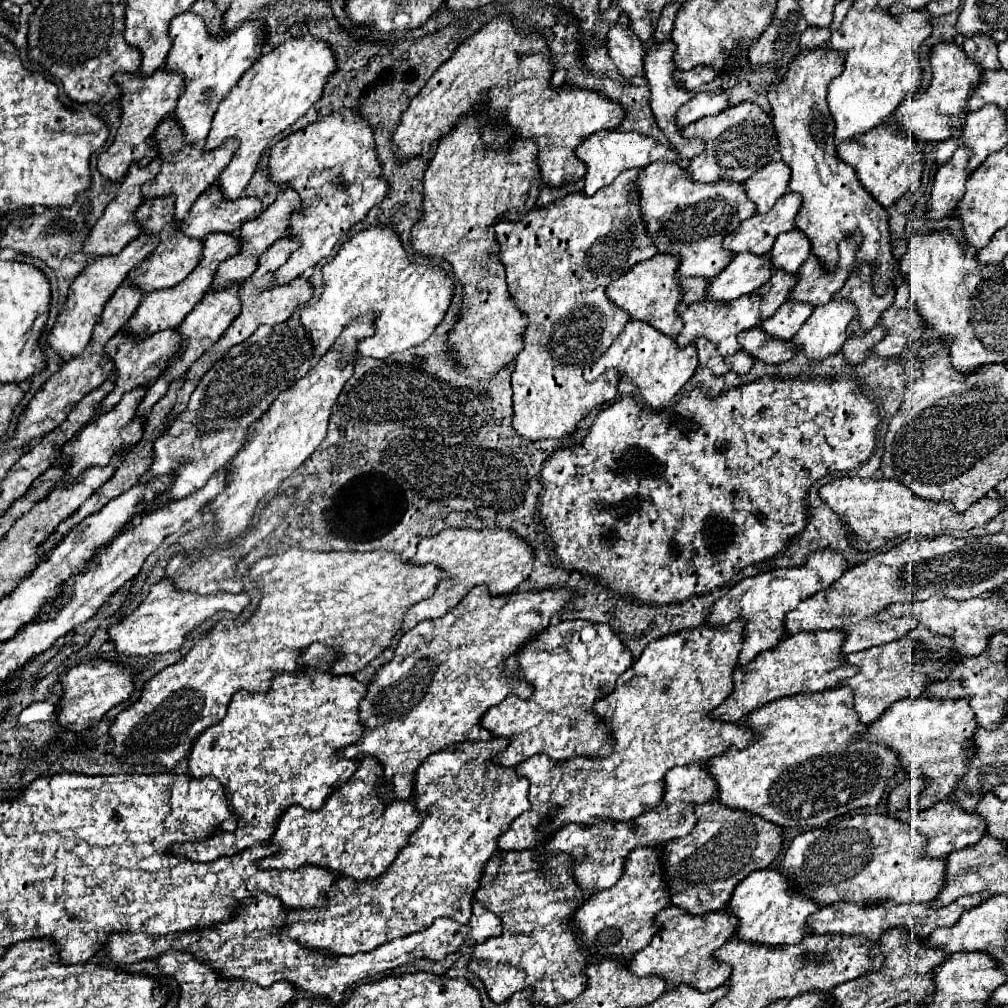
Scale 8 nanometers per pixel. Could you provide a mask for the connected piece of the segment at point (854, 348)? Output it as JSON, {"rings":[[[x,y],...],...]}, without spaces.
{"rings":[[[852,319],[850,331],[848,331],[848,339],[846,339],[844,345],[842,345],[844,361],[846,361],[848,365],[858,365],[858,363],[862,363],[862,361],[868,357],[866,349],[870,349],[872,345],[876,345],[876,343],[884,337],[884,333],[886,333],[886,331],[880,329],[880,325],[872,327],[870,331],[862,331],[860,325],[858,325],[858,321]]]}

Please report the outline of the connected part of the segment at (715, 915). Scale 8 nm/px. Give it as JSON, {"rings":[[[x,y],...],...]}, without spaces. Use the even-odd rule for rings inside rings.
{"rings":[[[666,907],[656,915],[654,925],[658,927],[658,933],[652,937],[648,947],[634,953],[628,963],[630,973],[634,973],[636,977],[662,977],[670,987],[692,985],[700,993],[708,993],[726,983],[726,979],[730,977],[730,967],[718,963],[712,953],[722,947],[736,929],[736,919],[730,913],[712,911],[694,917],[684,913],[684,909],[680,907]]]}

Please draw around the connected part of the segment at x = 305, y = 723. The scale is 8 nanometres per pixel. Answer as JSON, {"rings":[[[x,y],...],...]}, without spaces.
{"rings":[[[312,647],[304,651],[304,669],[300,673],[276,673],[272,677],[272,685],[268,693],[248,693],[236,691],[228,705],[226,717],[206,729],[196,743],[192,745],[192,753],[188,757],[188,773],[196,773],[196,778],[216,777],[224,793],[228,797],[232,815],[236,817],[236,831],[226,833],[216,829],[216,833],[208,835],[204,841],[188,841],[180,845],[172,845],[170,853],[176,857],[186,857],[194,863],[214,861],[222,855],[234,855],[252,845],[264,843],[270,839],[272,829],[284,809],[290,805],[300,805],[304,809],[320,809],[326,797],[342,783],[346,783],[358,761],[338,759],[336,751],[344,749],[358,741],[362,725],[358,719],[358,701],[366,693],[366,685],[356,681],[352,675],[330,675],[328,661],[332,651],[318,651],[314,655]]]}

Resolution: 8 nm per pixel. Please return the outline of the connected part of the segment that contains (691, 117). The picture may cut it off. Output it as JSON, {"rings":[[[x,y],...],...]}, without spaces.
{"rings":[[[706,91],[696,93],[688,103],[684,103],[676,113],[676,125],[682,129],[684,125],[690,125],[706,115],[716,115],[724,111],[728,105],[728,99],[722,91]]]}

